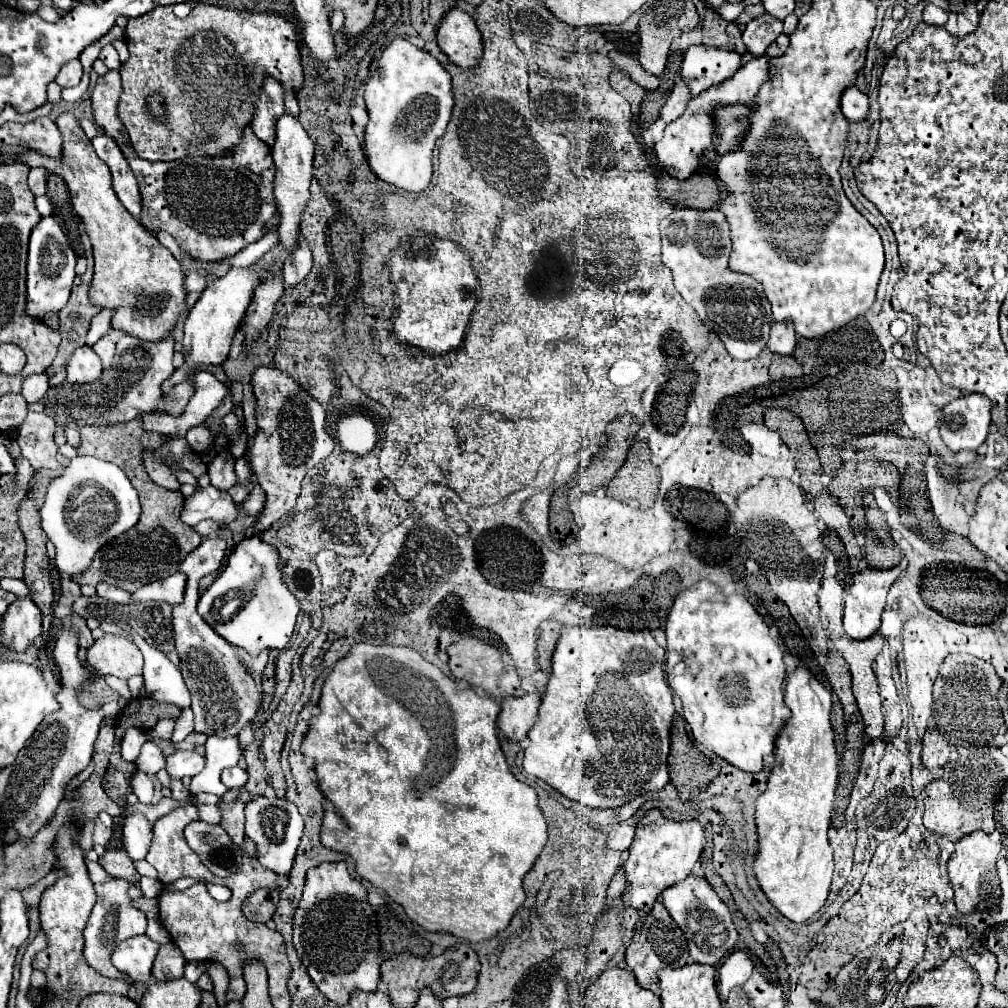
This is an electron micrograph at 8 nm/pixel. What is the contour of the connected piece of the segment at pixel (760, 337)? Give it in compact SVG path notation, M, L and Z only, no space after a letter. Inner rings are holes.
M676 208L660 224L662 260L674 274L674 286L696 310L700 320L720 334L726 350L738 360L750 360L766 346L772 312L764 288L752 276L728 268L732 250L730 224L722 212Z

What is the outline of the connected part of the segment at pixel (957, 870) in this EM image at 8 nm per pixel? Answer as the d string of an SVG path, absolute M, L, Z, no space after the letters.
M980 830L956 842L956 850L948 860L948 876L954 886L954 902L960 914L986 910L998 902L998 896L1004 892L1004 888L998 888L998 876L996 876L998 854L1000 854L1000 844L992 842L990 836Z

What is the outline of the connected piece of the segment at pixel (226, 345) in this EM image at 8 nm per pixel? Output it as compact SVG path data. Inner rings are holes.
M254 266L248 268L230 268L226 276L216 278L208 284L202 292L196 306L190 310L184 322L184 336L182 336L182 352L188 364L194 366L208 366L208 364L222 364L230 352L232 338L246 316L246 308L252 302L256 286L262 282L260 272Z

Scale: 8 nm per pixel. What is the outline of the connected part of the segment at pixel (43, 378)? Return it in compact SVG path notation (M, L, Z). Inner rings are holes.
M32 374L22 384L22 396L26 400L40 400L48 390L48 376L46 374Z

